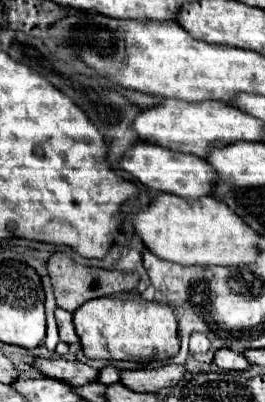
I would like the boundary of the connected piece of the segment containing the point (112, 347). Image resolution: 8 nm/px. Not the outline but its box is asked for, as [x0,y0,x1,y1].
[74,290,180,360]

